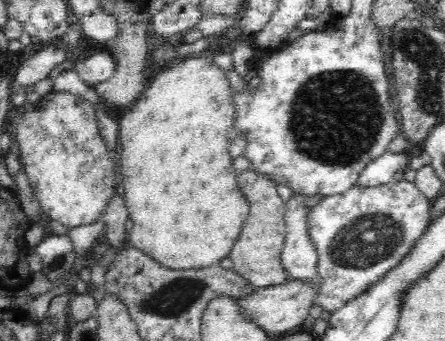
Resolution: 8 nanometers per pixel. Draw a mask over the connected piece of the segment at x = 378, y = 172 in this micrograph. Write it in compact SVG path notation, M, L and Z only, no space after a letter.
M384 152L376 160L369 162L364 169L358 173L355 186L376 187L384 186L389 182L400 182L403 174L408 170L409 164L406 161L405 153L392 154Z

